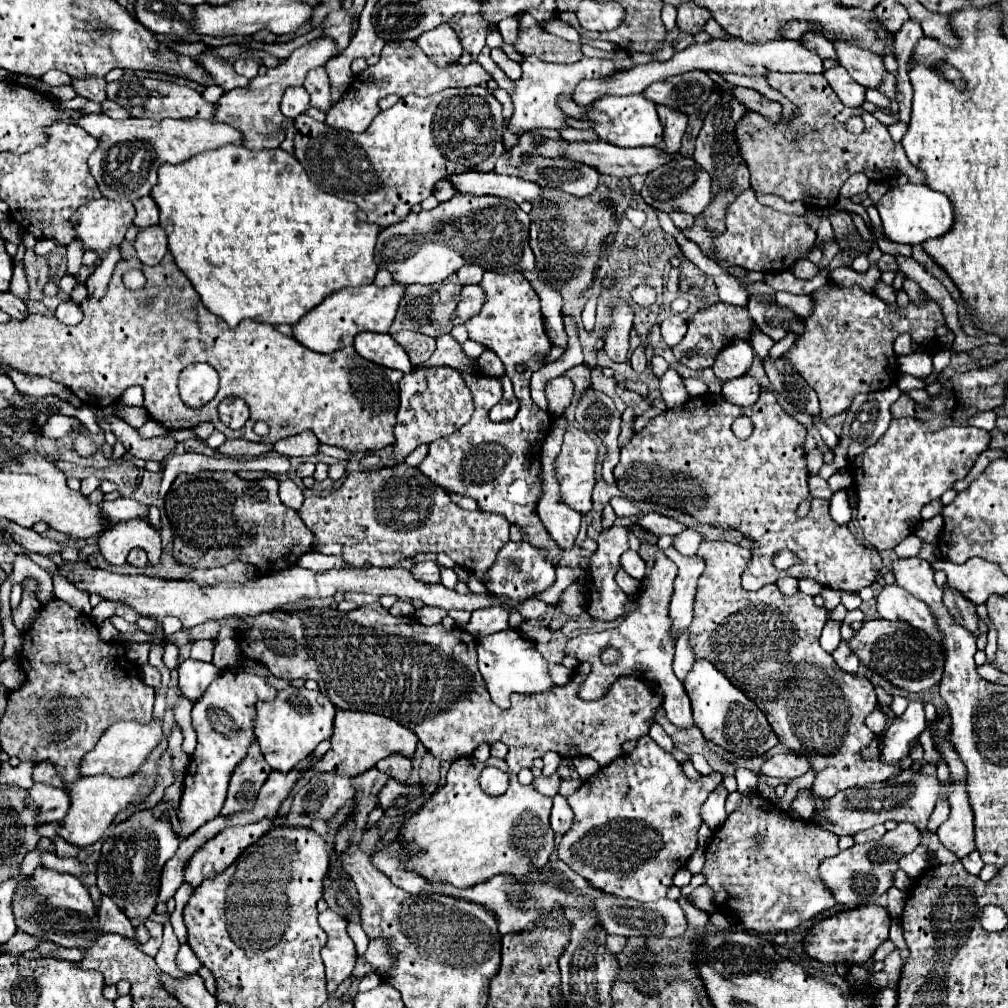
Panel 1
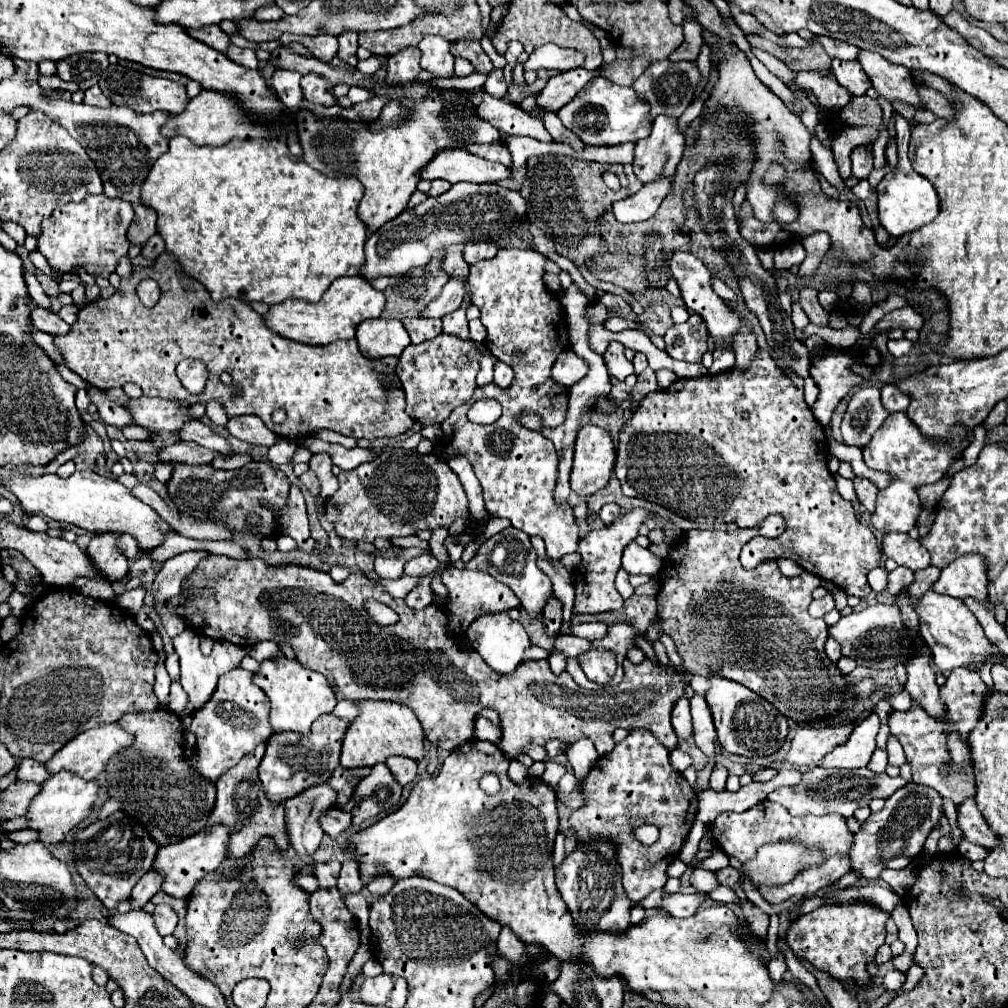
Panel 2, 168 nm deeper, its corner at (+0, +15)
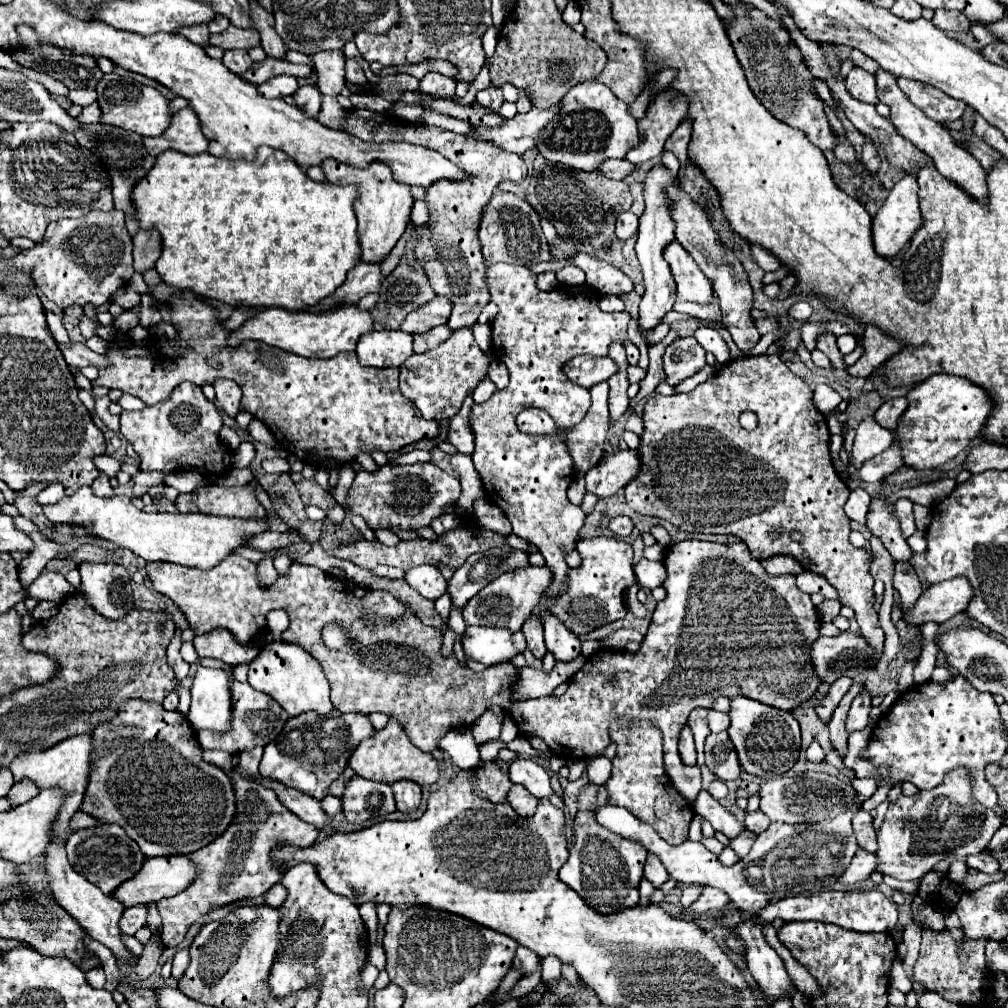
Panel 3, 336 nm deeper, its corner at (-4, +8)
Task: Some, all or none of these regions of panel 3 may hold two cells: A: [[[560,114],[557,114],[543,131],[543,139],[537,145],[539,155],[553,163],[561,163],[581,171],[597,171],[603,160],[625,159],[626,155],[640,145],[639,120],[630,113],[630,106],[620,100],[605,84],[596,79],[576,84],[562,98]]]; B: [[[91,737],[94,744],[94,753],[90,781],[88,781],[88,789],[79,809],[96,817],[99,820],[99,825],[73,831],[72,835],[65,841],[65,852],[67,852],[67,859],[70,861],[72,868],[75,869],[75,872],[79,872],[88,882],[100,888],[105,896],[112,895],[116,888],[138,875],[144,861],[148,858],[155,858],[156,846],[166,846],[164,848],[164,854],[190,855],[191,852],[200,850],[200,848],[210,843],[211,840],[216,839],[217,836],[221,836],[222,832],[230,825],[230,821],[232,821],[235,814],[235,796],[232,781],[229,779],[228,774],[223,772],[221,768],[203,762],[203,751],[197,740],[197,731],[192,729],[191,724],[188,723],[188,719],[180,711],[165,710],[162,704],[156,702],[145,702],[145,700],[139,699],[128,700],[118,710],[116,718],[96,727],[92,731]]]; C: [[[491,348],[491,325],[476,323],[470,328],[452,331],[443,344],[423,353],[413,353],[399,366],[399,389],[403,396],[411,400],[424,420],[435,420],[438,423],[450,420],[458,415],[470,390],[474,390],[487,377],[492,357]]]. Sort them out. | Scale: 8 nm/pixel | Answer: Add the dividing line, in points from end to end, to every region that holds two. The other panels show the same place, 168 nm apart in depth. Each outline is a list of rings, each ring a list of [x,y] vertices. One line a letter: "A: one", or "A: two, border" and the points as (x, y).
A: one
B: two, border (99, 825), (101, 823), (117, 823), (147, 858)
C: two, border (472, 327), (471, 331), (474, 341), (482, 349), (489, 352)

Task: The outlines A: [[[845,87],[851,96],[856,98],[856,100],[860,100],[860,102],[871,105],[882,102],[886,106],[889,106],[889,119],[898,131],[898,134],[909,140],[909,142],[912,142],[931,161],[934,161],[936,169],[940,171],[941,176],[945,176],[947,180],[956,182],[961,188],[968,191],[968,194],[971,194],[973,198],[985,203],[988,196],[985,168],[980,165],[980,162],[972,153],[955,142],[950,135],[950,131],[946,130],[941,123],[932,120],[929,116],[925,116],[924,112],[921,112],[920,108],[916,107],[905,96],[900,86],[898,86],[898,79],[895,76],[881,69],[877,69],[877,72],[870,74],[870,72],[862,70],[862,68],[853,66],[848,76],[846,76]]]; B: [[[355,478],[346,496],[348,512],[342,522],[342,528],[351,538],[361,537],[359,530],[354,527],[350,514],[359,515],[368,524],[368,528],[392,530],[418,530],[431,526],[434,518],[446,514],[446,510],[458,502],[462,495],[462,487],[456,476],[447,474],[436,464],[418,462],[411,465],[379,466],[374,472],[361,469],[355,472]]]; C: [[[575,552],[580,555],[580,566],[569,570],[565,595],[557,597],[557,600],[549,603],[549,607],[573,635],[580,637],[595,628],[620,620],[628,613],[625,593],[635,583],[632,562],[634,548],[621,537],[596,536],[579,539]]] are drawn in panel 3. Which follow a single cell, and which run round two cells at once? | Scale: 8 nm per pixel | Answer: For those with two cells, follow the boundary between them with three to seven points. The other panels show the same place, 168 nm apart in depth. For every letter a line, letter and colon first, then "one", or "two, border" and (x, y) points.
A: two, border (874, 74), (876, 88), (879, 101)
B: one
C: one

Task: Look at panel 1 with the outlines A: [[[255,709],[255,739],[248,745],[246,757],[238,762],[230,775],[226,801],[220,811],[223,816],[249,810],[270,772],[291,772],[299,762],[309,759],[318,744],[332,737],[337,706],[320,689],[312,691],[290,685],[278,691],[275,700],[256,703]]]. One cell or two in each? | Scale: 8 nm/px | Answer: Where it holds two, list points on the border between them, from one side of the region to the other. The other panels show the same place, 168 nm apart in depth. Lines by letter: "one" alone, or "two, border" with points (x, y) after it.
A: two, border (255, 738), (263, 760), (272, 771)

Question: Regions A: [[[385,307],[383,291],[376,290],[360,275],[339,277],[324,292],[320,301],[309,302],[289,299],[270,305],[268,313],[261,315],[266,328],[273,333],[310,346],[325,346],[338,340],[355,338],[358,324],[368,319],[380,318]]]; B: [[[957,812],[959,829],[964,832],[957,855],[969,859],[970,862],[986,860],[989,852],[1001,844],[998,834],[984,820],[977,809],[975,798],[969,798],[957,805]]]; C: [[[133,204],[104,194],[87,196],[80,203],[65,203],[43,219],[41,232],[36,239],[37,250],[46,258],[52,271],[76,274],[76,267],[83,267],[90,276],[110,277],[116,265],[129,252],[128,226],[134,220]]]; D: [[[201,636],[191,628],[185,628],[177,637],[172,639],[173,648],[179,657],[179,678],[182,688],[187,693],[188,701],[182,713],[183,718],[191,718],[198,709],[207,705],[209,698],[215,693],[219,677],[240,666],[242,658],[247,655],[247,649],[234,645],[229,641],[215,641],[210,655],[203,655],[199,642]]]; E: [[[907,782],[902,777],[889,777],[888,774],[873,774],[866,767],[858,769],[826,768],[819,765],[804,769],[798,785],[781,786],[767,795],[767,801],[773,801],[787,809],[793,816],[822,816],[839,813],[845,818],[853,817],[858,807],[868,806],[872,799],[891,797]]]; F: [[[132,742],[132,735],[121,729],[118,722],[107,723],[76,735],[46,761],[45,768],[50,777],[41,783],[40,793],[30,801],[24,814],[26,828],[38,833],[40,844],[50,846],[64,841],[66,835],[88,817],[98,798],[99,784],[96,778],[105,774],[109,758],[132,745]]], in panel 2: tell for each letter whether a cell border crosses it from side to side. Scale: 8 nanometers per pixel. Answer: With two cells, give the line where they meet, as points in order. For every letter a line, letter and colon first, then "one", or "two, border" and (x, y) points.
A: one
B: two, border (963, 839), (966, 838), (983, 846), (988, 852)
C: one
D: one
E: one
F: two, border (50, 776), (60, 770), (68, 770), (86, 780), (95, 780)

